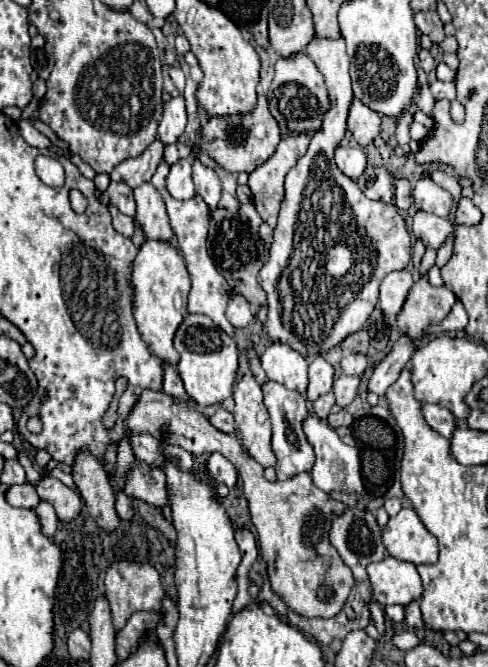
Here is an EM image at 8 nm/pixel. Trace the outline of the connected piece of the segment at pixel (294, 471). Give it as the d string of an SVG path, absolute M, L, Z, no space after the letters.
M267 382L263 386L263 394L265 394L265 406L269 408L271 414L271 422L273 422L273 454L277 456L277 464L275 464L275 472L277 472L277 480L289 480L301 472L311 474L313 470L313 446L307 442L301 424L307 416L307 406L305 406L305 398L299 392L287 390L285 386L277 384L277 382Z

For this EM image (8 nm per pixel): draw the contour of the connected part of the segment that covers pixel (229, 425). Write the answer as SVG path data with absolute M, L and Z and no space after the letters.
M217 408L217 412L209 418L209 422L223 434L235 434L235 420L233 420L233 414L223 410L223 408Z

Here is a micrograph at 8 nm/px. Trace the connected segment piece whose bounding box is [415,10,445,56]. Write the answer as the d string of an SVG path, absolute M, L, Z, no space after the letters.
M435 10L417 12L417 14L415 14L415 24L417 24L417 28L419 28L423 34L427 34L427 36L431 38L431 42L433 42L431 54L437 56L439 44L441 44L441 40L445 38L445 34L443 34L443 22L439 20L437 12L435 12Z

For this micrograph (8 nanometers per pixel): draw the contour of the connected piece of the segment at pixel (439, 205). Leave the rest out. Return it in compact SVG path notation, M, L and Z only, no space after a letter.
M421 178L413 188L415 206L423 212L431 212L435 216L447 218L451 208L451 196L443 188L439 188L431 178Z

